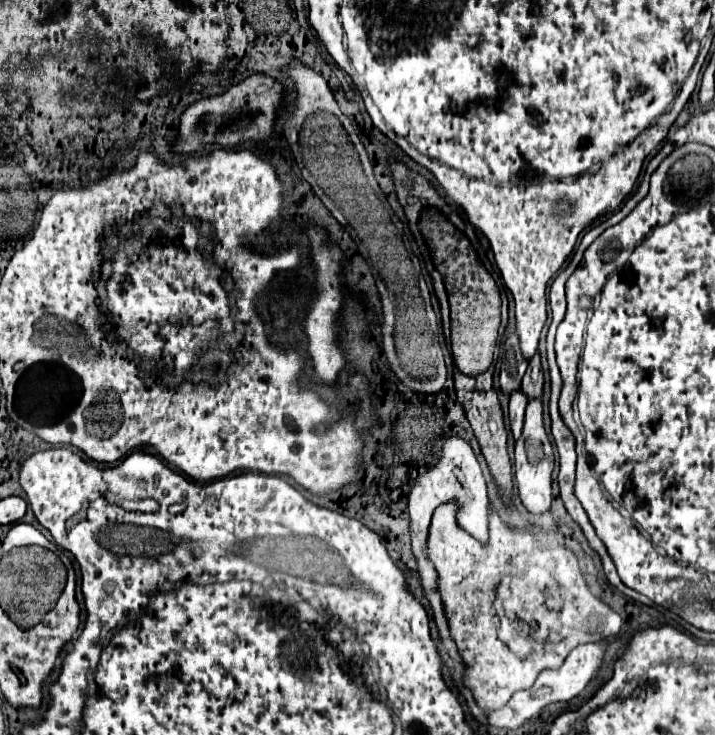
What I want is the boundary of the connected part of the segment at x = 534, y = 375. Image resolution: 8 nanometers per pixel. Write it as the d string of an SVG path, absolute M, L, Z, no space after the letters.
M535 354L533 362L529 362L529 368L525 372L521 390L525 392L527 400L531 400L533 396L535 398L541 396L541 390L543 390L543 370L541 370L541 362L539 362L539 354Z

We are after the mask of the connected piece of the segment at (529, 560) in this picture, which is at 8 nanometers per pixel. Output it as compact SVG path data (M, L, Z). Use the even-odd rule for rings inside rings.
M453 504L439 506L429 528L427 554L439 574L439 590L449 618L451 636L457 644L465 646L463 654L469 666L465 680L471 690L489 690L491 682L493 688L503 682L503 688L507 690L505 698L511 698L515 690L533 686L537 672L559 666L575 646L618 634L624 622L587 590L571 550L563 546L541 548L529 530L507 528L495 512L491 512L489 526L491 540L487 546L481 546L455 524ZM499 570L509 570L507 576L511 578L511 594L505 598L507 626L511 626L507 642L497 636L499 622L493 606L499 588L499 584L495 586L495 580L501 578Z

